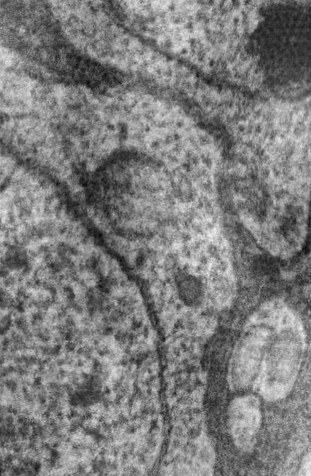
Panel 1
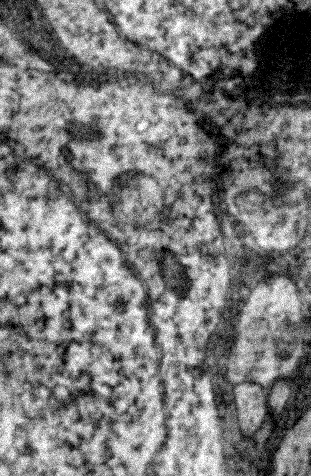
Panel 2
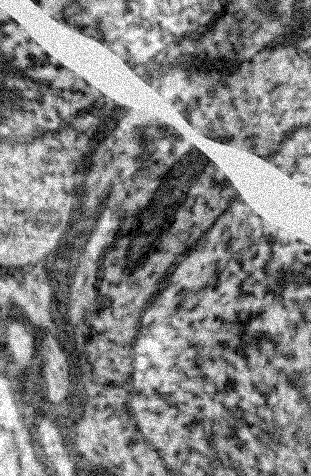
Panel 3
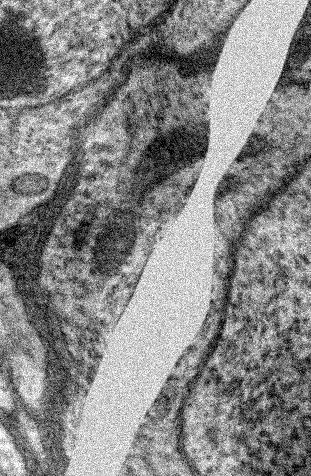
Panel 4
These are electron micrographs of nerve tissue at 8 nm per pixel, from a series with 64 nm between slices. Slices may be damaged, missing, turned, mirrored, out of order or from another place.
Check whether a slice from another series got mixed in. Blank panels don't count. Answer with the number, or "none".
none

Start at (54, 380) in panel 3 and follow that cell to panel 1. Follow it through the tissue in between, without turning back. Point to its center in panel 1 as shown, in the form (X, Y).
(243, 412)

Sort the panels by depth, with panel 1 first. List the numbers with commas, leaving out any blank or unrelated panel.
1, 2, 4, 3

